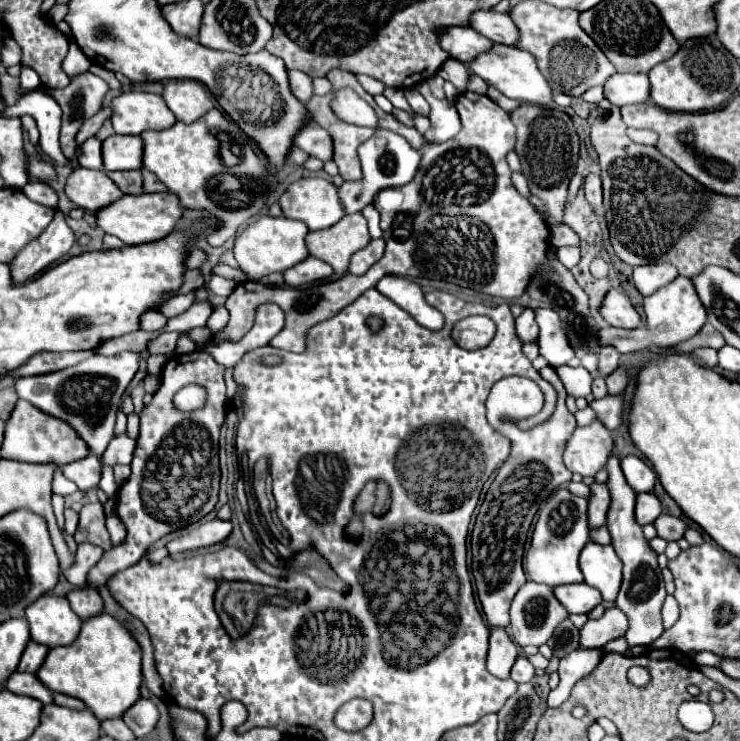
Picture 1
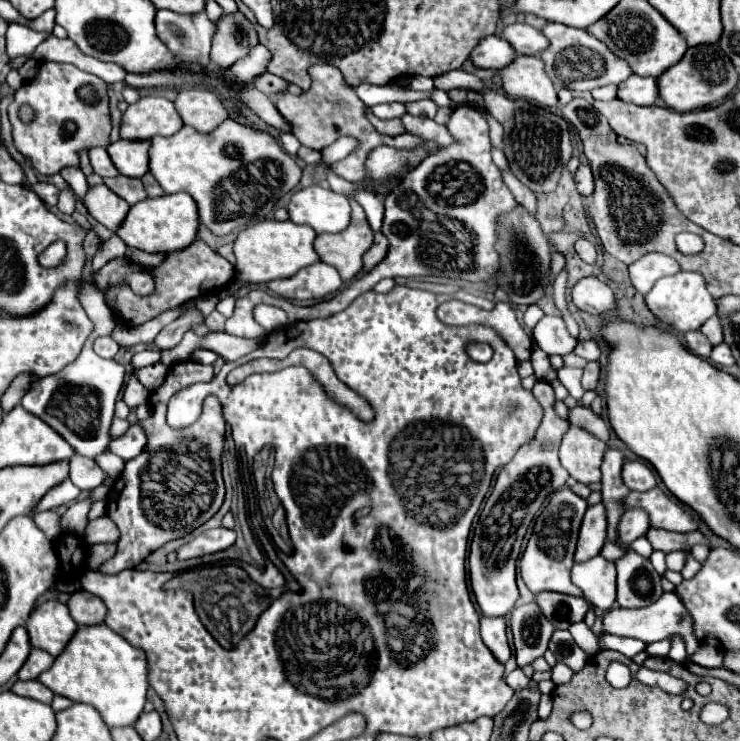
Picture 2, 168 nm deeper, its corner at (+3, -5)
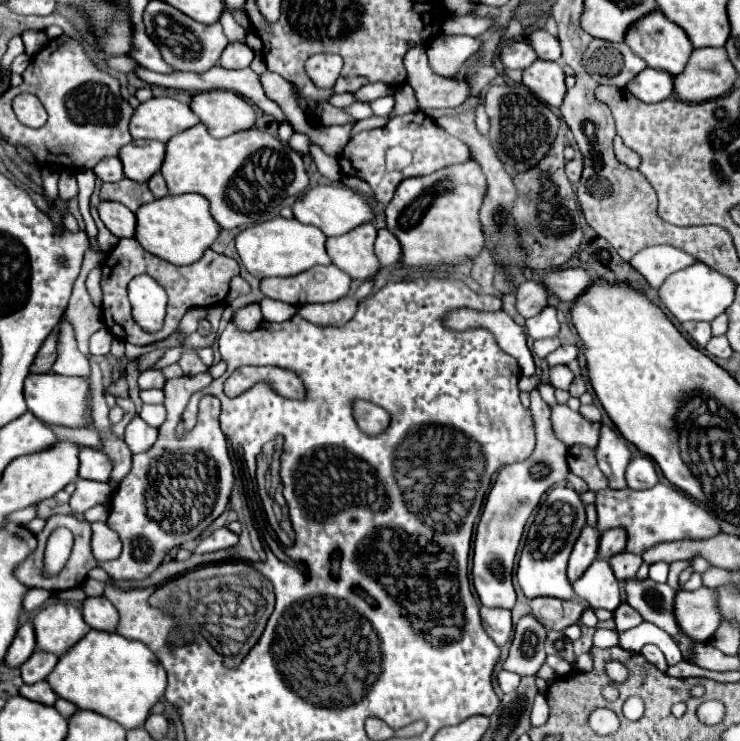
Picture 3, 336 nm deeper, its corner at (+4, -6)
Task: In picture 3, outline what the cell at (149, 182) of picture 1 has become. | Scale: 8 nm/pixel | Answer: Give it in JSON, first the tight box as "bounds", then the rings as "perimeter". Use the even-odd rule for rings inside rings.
{"bounds":[148,172,168,198],"perimeter":[[[156,172],[156,174],[148,180],[148,188],[150,188],[150,192],[152,192],[156,198],[162,198],[162,196],[166,196],[166,194],[168,194],[166,182],[164,182],[164,178],[162,178],[162,174],[160,174],[160,172]]]}

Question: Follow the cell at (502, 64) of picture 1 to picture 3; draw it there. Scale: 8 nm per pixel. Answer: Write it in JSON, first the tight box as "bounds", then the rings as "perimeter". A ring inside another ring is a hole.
{"bounds":[522,60,566,108],"perimeter":[[[536,60],[522,72],[522,84],[538,96],[540,102],[546,106],[558,108],[564,100],[566,86],[564,86],[564,68],[558,62]]]}

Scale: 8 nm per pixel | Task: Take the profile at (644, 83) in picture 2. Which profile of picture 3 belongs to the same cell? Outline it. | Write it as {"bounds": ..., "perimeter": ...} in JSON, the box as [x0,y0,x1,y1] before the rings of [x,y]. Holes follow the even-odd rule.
{"bounds":[626,68,674,104],"perimeter":[[[646,68],[632,82],[628,82],[626,90],[630,94],[634,94],[638,100],[652,104],[652,102],[660,102],[660,100],[670,98],[674,94],[674,84],[672,84],[670,74]]]}

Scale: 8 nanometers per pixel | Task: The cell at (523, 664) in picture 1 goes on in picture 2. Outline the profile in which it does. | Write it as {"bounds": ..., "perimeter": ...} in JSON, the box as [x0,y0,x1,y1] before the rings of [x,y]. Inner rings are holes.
{"bounds":[505,669,529,691],"perimeter":[[[521,669],[511,671],[511,673],[505,677],[505,681],[509,683],[509,687],[511,687],[513,691],[521,691],[521,689],[525,689],[527,683],[529,683],[529,679],[525,677],[525,673],[523,673]]]}

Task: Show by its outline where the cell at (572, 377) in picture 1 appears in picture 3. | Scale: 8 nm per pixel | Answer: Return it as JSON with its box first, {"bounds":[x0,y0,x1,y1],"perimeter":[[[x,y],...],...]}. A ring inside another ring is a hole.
{"bounds":[550,366,574,390],"perimeter":[[[556,366],[556,368],[550,368],[550,382],[554,388],[560,388],[560,390],[568,390],[570,384],[574,380],[574,374],[568,366]]]}

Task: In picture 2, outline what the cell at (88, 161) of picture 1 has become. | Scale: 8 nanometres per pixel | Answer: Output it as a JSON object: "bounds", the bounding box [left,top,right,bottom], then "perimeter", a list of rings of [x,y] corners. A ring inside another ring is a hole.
{"bounds":[89,147,119,179],"perimeter":[[[103,147],[91,149],[91,151],[89,151],[89,159],[91,159],[93,171],[95,171],[97,175],[101,175],[103,179],[105,179],[105,177],[117,177],[117,175],[119,175],[117,167],[113,165],[109,153],[107,153]]]}

